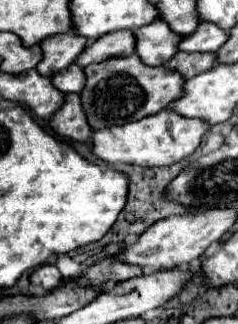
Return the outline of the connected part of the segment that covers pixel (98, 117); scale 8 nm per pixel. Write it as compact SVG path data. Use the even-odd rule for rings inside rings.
M134 53L130 57L114 57L102 63L94 63L86 67L86 87L82 89L82 105L88 115L88 123L94 131L122 125L134 119L142 119L146 115L154 115L182 97L182 89L186 79L170 67L150 67L142 63L142 59Z

